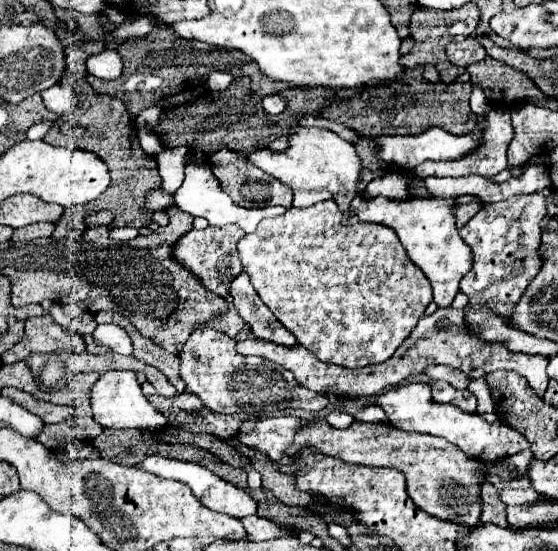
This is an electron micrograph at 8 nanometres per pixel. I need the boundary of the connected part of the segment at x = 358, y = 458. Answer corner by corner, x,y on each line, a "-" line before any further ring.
313,420
307,424
307,428
299,430
299,436
295,436
295,444
291,444
291,448
284,454
294,456
303,446
315,448
321,454
339,458
347,464
401,470
407,478
407,492
421,510
439,520
459,522
469,528
475,528
479,524
483,512
481,486
485,482
487,466
465,456
459,448
455,448
455,444
449,444
443,438
403,432
399,428
393,428
391,424
371,424
355,420
349,428
337,430
325,420

